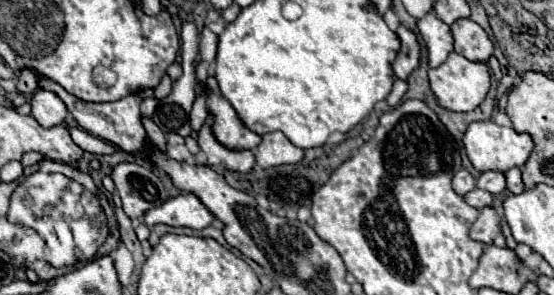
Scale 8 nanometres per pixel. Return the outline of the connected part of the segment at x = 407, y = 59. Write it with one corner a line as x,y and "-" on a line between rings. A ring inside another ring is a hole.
402,23
398,25
396,29
396,35
402,43
394,63
392,63
392,69
394,69
394,75
398,79
406,79
414,69
418,69
418,63
420,63
420,43
416,39
416,35
404,27

